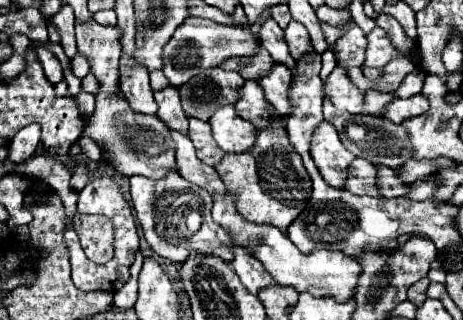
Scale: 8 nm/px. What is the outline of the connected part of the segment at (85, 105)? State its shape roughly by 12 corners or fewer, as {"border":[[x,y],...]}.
{"border":[[80,93],[76,99],[84,117],[94,111],[94,95]]}

